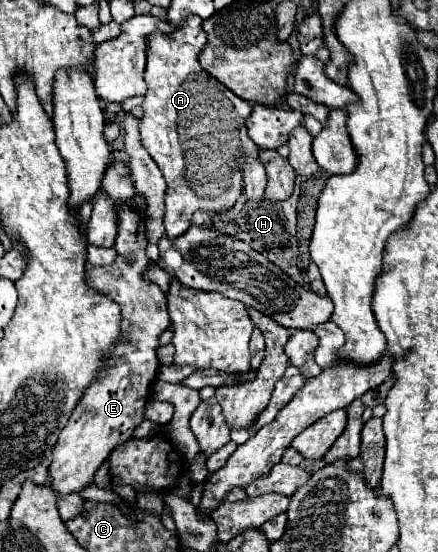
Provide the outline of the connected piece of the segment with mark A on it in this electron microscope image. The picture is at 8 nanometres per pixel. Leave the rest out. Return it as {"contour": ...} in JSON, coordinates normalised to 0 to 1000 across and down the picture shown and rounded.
{"contour":[[[434,29],[420,47],[397,62],[352,58],[338,69],[338,105],[333,105],[333,181],[329,210],[320,217],[324,261],[361,297],[370,319],[379,322],[384,344],[374,355],[374,409],[388,435],[406,431],[438,409],[438,391],[447,380],[466,384],[516,384],[553,351],[557,293],[562,286],[589,286],[589,268],[562,243],[562,217],[571,207],[571,185],[539,174],[507,149],[484,141],[452,112],[452,98],[470,83],[470,58],[461,51],[457,29]]]}

